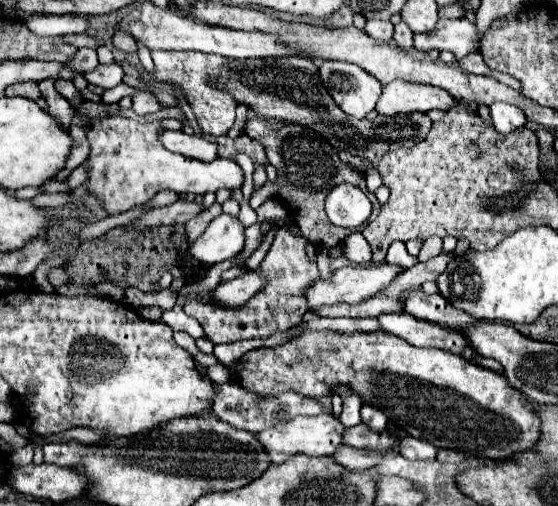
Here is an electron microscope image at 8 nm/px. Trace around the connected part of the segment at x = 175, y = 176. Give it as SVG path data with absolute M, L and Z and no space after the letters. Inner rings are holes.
M106 115L92 119L92 125L88 127L88 143L90 143L90 157L86 159L86 169L88 169L88 181L84 183L88 191L102 201L104 211L108 215L118 215L124 211L130 211L134 207L148 205L160 191L174 191L178 195L204 195L208 191L218 191L218 189L240 189L244 183L242 169L230 161L230 159L214 159L212 163L204 163L198 159L190 159L184 155L170 153L160 145L160 133L164 131L160 121L152 123L140 123L134 119L128 119L124 115Z

